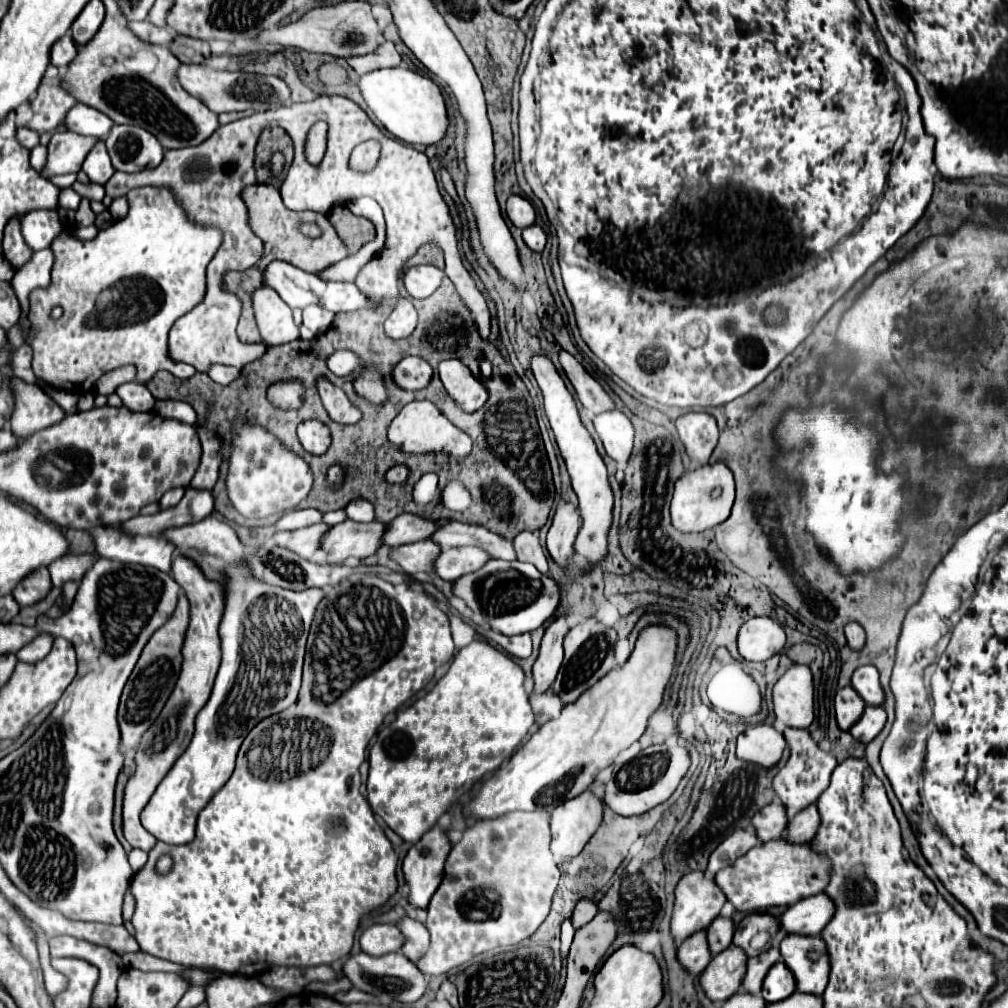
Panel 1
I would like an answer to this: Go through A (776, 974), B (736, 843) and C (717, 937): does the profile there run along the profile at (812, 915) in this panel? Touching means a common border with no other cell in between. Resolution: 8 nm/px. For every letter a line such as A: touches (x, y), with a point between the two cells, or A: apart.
A: apart
B: apart
C: apart

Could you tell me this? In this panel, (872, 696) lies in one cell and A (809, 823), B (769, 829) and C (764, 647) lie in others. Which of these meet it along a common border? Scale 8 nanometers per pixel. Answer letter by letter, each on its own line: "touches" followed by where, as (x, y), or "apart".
A: apart
B: apart
C: apart

